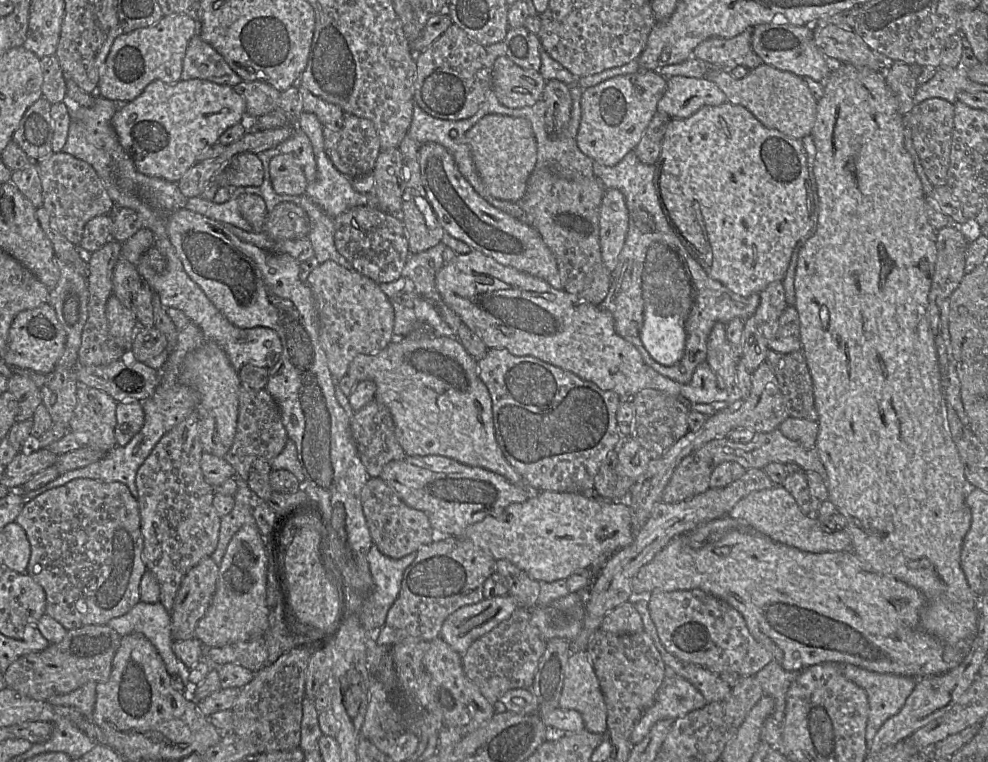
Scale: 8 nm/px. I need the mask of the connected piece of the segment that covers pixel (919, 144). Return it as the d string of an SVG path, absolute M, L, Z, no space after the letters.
M929 98L915 104L904 120L905 127L910 128L914 148L927 178L934 187L945 186L954 127L954 104L941 98Z

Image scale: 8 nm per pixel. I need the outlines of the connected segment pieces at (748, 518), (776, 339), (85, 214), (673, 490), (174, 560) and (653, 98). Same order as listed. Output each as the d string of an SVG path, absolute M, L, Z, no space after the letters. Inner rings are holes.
M774 485L769 489L752 492L737 502L727 515L737 521L744 521L776 542L806 552L852 550L851 536L846 528L831 532L824 530L816 515L804 514L794 497L783 486Z
M787 306L779 318L768 346L782 354L801 350L800 321L794 306Z
M62 151L36 162L42 185L43 207L49 214L50 226L79 246L87 222L98 215L112 213L116 208L114 201L89 163Z
M778 429L771 432L756 433L748 443L737 443L727 437L720 437L706 443L703 447L681 460L663 490L661 502L676 503L705 492L710 487L711 473L722 462L736 462L746 470L753 468L763 469L772 462L785 465L790 463L798 465L805 472L816 472L823 479L826 480L827 478L827 471L816 448L806 449L797 442L785 437Z
M196 410L160 439L136 475L143 537L142 557L146 568L153 573L159 584L159 602L170 613L184 576L201 560L212 555L219 540L221 517L213 506L214 489L205 481L200 467L203 448L198 423L199 416Z
M639 70L635 73L607 79L584 89L581 97L581 121L577 145L582 153L600 164L617 165L629 152L635 150L657 111L659 100L666 90L667 78L655 71Z

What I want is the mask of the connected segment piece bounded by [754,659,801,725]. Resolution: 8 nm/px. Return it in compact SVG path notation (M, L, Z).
M772 660L754 676L759 681L764 696L774 699L774 709L770 717L777 724L785 718L786 694L791 684L797 679L801 671L787 671L776 660Z

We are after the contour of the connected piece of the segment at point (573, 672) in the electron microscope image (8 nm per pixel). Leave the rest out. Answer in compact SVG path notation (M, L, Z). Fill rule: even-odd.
M586 651L570 653L559 708L578 711L585 728L607 733L607 709L599 680Z

